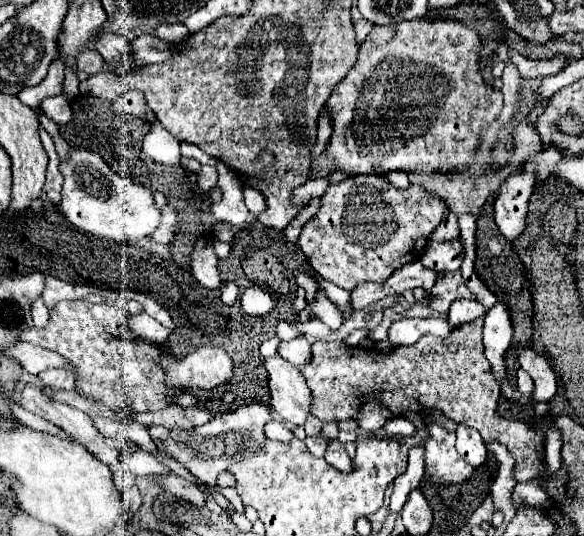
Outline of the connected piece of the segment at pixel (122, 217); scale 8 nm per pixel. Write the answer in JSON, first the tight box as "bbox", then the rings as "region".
{"bbox":[60,149,160,243],"region":[[[70,149],[70,157],[60,163],[60,173],[64,177],[62,191],[60,191],[62,211],[68,217],[68,221],[74,223],[76,227],[80,227],[96,237],[124,241],[124,243],[134,241],[134,237],[148,237],[158,227],[160,209],[152,201],[152,191],[148,187],[138,185],[132,179],[126,179],[120,173],[116,173],[98,153],[92,153],[86,149]]]}

